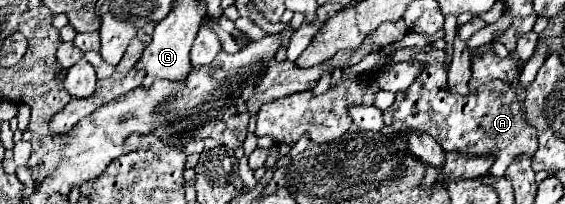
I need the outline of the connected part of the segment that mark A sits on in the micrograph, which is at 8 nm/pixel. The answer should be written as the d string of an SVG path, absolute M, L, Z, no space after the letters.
M431 43L425 47L403 47L391 51L387 55L387 63L397 61L421 61L425 65L415 83L397 93L393 107L385 113L387 121L381 129L383 135L393 135L391 141L403 155L411 155L407 149L409 135L427 133L443 147L443 151L451 151L451 147L455 147L455 151L461 151L461 155L467 157L491 155L493 165L489 175L493 177L505 175L507 165L519 155L529 155L531 159L535 157L537 133L525 121L525 111L521 109L517 93L509 83L495 79L489 81L489 87L469 91L469 95L455 93L447 85L447 55L445 51L435 49Z

